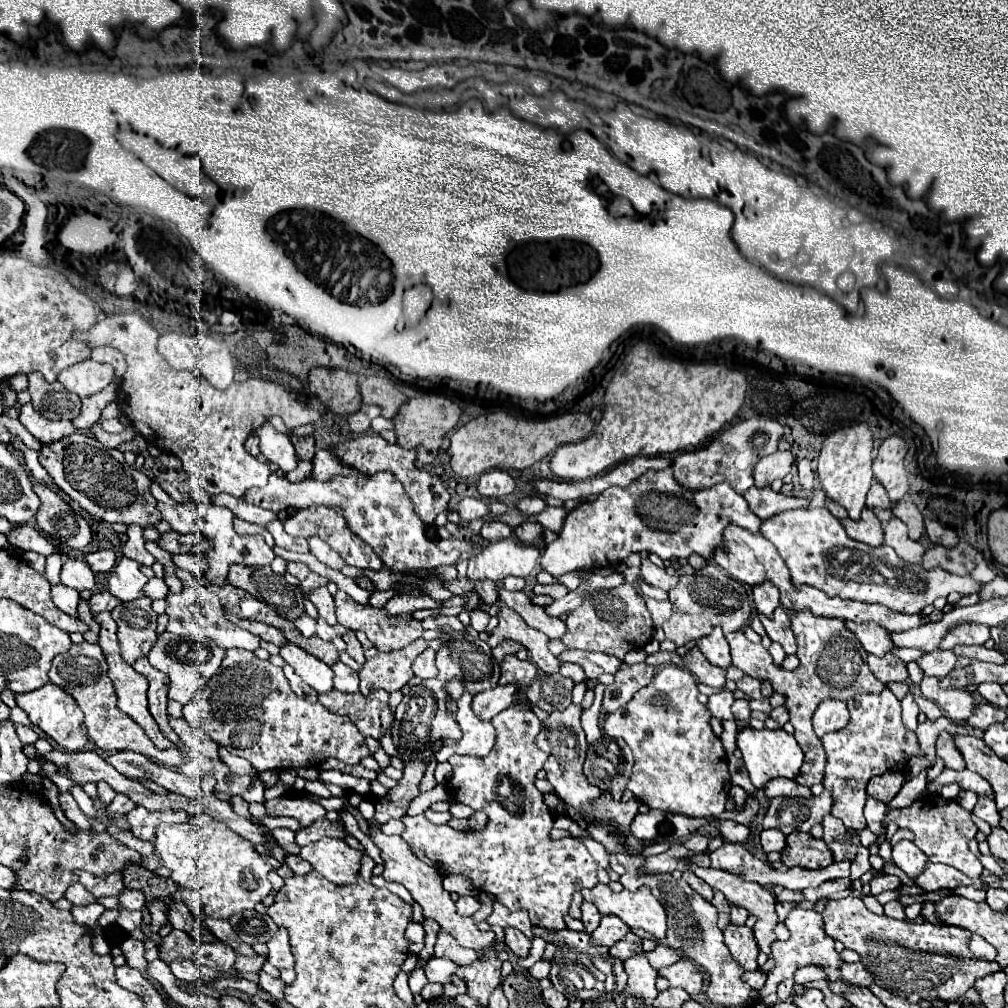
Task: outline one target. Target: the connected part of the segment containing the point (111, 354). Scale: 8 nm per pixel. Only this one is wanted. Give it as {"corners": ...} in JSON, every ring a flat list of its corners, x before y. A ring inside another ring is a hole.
{"corners":[[100,348,100,350,92,350,92,358,94,360,100,360,100,362,112,364,114,366,114,372,116,372,116,382,122,382,122,374,126,370,126,364,124,364,122,354,118,354,112,348]]}

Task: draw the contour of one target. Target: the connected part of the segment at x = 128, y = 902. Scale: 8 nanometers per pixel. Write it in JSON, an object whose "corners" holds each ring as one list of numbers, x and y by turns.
{"corners":[[124,888,120,894,118,894,118,900,124,908,128,910,140,910,144,904,146,904,146,898,140,890,130,890,130,888]]}

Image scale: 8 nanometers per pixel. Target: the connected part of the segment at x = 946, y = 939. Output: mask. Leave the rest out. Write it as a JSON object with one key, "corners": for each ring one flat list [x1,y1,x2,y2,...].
{"corners":[[842,898,826,902,822,912,824,930,830,938,840,940,844,948,860,954,860,962,874,976,880,988,908,998,910,1002,920,1000,944,1000,962,996,974,986,978,978,1002,970,996,962,974,956,968,950,970,932,956,926,934,926,930,922,900,922,888,916,872,914,858,898]]}

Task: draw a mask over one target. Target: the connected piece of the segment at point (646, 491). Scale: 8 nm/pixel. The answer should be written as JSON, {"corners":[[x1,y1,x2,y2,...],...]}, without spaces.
{"corners":[[670,468,654,472,648,470,642,478,634,480,626,488,608,488,602,494,596,496,596,500,580,502,572,512,568,512,562,530,558,532,558,538,550,544,546,544,540,566,550,572,554,578,574,572,574,570,594,570,594,568,604,568,610,566,614,568,618,562,622,562,630,552,654,552,662,560,672,560,672,558,688,558,690,554,700,554,704,558,710,558,712,546,718,546,722,542,722,530,726,524,734,522,738,518,738,526,750,530,750,532,760,532,760,518,750,512,746,506,746,500,730,488,730,484,720,482,710,488,702,490,684,490]]}

